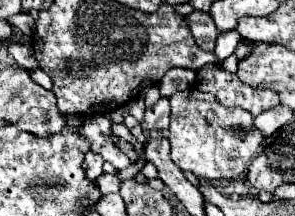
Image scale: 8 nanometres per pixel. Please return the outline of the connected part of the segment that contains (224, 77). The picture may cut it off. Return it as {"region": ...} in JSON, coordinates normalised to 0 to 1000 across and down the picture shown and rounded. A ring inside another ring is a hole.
{"region":[[[702,296],[702,306],[675,315],[661,398],[681,426],[722,435],[742,463],[742,481],[817,491],[817,500],[844,509],[858,537],[946,481],[946,444],[932,426],[858,417],[837,389],[824,389],[797,343],[776,343],[729,296]]]}

